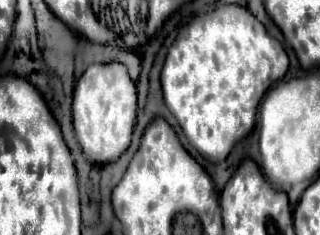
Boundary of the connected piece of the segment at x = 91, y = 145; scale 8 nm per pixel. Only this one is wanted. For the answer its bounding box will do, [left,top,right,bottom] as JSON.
[72,62,136,166]

